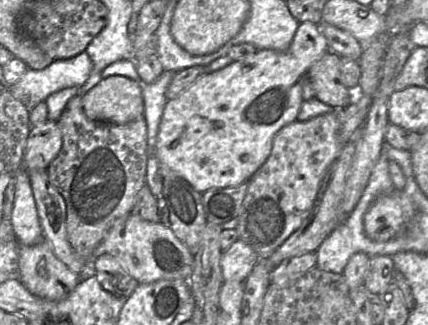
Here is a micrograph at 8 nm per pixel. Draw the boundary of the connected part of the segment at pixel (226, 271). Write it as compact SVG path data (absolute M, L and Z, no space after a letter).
M237 240L222 253L221 271L224 281L245 282L259 258L242 240Z

